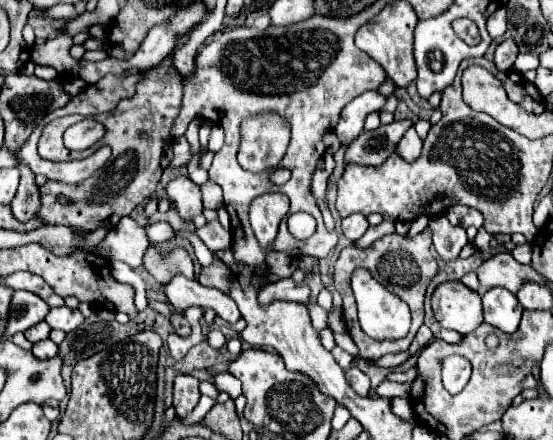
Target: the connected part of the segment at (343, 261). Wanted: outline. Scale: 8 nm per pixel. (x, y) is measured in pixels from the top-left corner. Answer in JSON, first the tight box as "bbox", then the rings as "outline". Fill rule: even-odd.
{"bbox":[335,229,439,359],"outline":[[[425,229],[423,233],[415,235],[415,239],[407,239],[405,235],[385,235],[381,239],[377,239],[371,247],[367,249],[359,249],[355,245],[351,247],[345,247],[335,263],[335,289],[341,293],[343,297],[343,317],[345,317],[345,323],[349,327],[349,333],[353,335],[353,341],[355,345],[359,347],[359,355],[363,359],[379,359],[387,353],[399,353],[399,351],[407,351],[417,329],[423,325],[423,299],[425,299],[425,291],[427,291],[427,285],[431,283],[431,279],[437,275],[439,271],[439,265],[437,261],[433,259],[431,255],[431,231]],[[357,267],[363,267],[367,271],[371,271],[371,275],[375,275],[379,281],[383,281],[387,285],[387,289],[395,295],[399,295],[399,299],[407,301],[409,309],[411,309],[411,317],[413,317],[413,325],[411,325],[411,331],[405,339],[399,339],[399,341],[373,341],[373,339],[367,339],[367,335],[361,331],[359,327],[359,321],[357,321],[357,307],[355,307],[355,297],[353,297],[353,291],[351,291],[351,275]]]}

